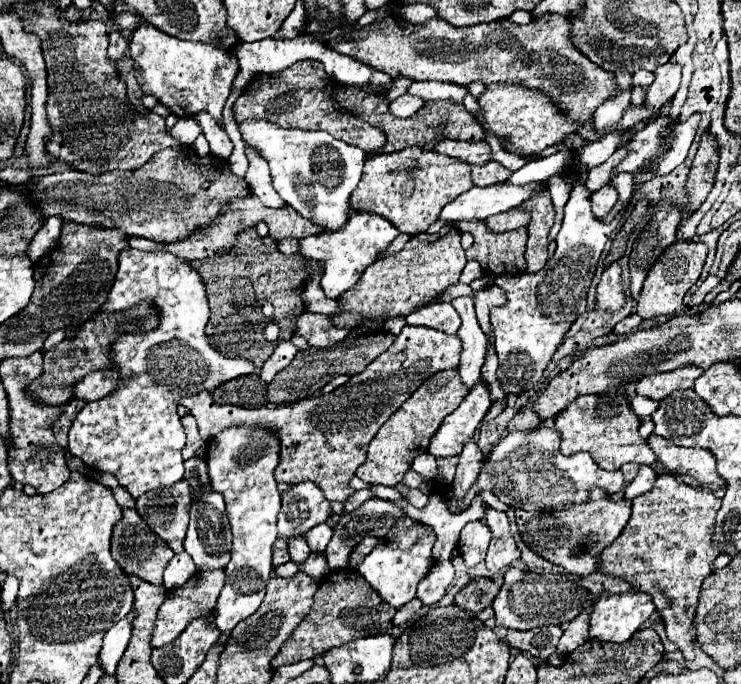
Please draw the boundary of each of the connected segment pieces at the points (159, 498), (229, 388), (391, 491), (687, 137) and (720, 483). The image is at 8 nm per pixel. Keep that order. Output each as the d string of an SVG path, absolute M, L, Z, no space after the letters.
M185 480L167 488L157 488L137 498L137 512L149 528L169 544L177 554L183 552L183 540L189 524L189 484Z
M257 374L233 378L211 392L217 404L233 404L243 408L261 408L267 406L267 382L263 382Z
M371 484L371 486L369 486L369 490L371 490L377 498L393 500L395 504L399 504L399 506L405 510L405 514L407 514L409 518L413 518L413 520L417 520L417 522L423 522L423 524L427 524L427 526L431 526L431 528L435 530L435 534L437 534L437 542L435 542L435 548L433 548L433 558L435 558L435 562L449 560L449 558L451 558L453 548L455 548L455 546L457 546L457 542L459 542L459 532L461 532L461 528L463 528L467 522L481 520L481 518L483 518L483 512L485 512L485 504L481 502L481 498L479 498L479 496L473 500L473 504L471 504L467 510L463 510L463 512L459 512L459 514L453 514L453 512L449 512L449 508L445 508L445 500L443 500L443 496L441 496L441 494L435 494L435 492L429 496L427 506L425 506L423 510L419 510L419 508L411 506L409 502L405 502L405 500L401 498L401 494L399 494L395 488L381 486L381 484L377 484L377 486L375 486L375 484Z
M693 114L687 122L683 122L683 126L671 122L667 116L659 116L655 120L651 120L643 130L639 130L635 134L635 138L629 144L629 154L621 160L621 164L615 168L615 174L619 172L631 172L635 176L635 184L643 184L647 182L651 176L659 176L659 174L669 174L671 170L675 170L689 152L689 146L693 142L693 136L697 132L701 116Z
M651 434L647 438L649 448L657 456L655 474L673 474L673 476L691 476L703 488L719 490L725 488L725 480L719 478L715 470L715 458L709 450L703 448L681 448L673 442Z

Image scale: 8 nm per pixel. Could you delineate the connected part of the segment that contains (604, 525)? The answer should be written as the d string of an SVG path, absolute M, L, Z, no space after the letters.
M601 490L589 492L589 502L563 512L525 512L515 510L517 528L523 542L541 558L563 566L569 574L585 576L595 572L599 552L609 546L625 528L631 514L631 502L619 500L611 502L609 494Z

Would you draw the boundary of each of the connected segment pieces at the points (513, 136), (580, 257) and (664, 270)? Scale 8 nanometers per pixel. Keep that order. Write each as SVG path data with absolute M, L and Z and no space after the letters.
M497 84L497 86L489 86L485 88L485 94L479 100L481 112L483 112L483 126L489 128L497 138L509 138L509 144L505 144L505 148L509 152L521 154L535 154L541 152L553 144L557 144L559 140L563 140L567 134L579 130L579 134L583 134L589 140L597 140L599 134L595 128L579 128L575 122L567 120L553 104L547 96L543 96L537 90L529 90L525 86L511 86L511 84Z
M577 184L565 204L563 224L557 234L557 250L537 274L505 274L497 276L497 286L507 292L507 304L491 308L491 326L497 336L495 350L499 356L497 380L505 394L523 394L531 390L549 366L555 350L561 346L571 324L587 308L587 290L597 268L597 260L605 242L619 224L617 216L611 224L599 222L591 212L591 192L585 184Z
M679 240L673 242L653 264L653 268L649 270L645 282L643 282L643 290L641 296L635 304L635 314L639 314L641 318L655 318L655 316L669 316L675 314L675 310L683 304L683 296L687 294L687 290L697 282L703 262L707 256L707 246L703 242L693 242L693 240Z

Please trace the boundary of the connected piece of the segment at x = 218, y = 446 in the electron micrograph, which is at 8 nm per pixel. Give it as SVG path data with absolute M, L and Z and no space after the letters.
M227 428L207 444L209 478L213 488L225 496L233 530L231 562L225 568L225 586L215 606L215 624L223 634L229 634L235 624L261 606L265 586L271 580L271 550L277 540L277 514L281 510L281 494L273 478L277 456L279 440L265 428Z

